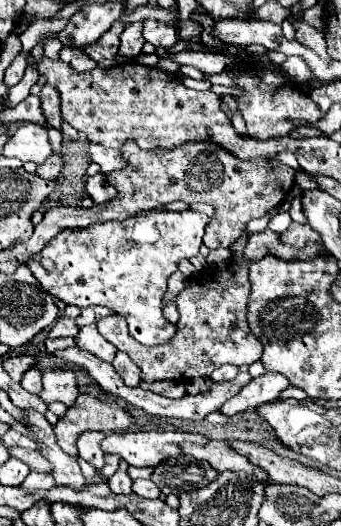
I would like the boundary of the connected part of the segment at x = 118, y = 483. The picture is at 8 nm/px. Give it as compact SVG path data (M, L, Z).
M120 460L118 472L108 480L108 486L114 494L132 494L132 478L128 476L128 462Z

